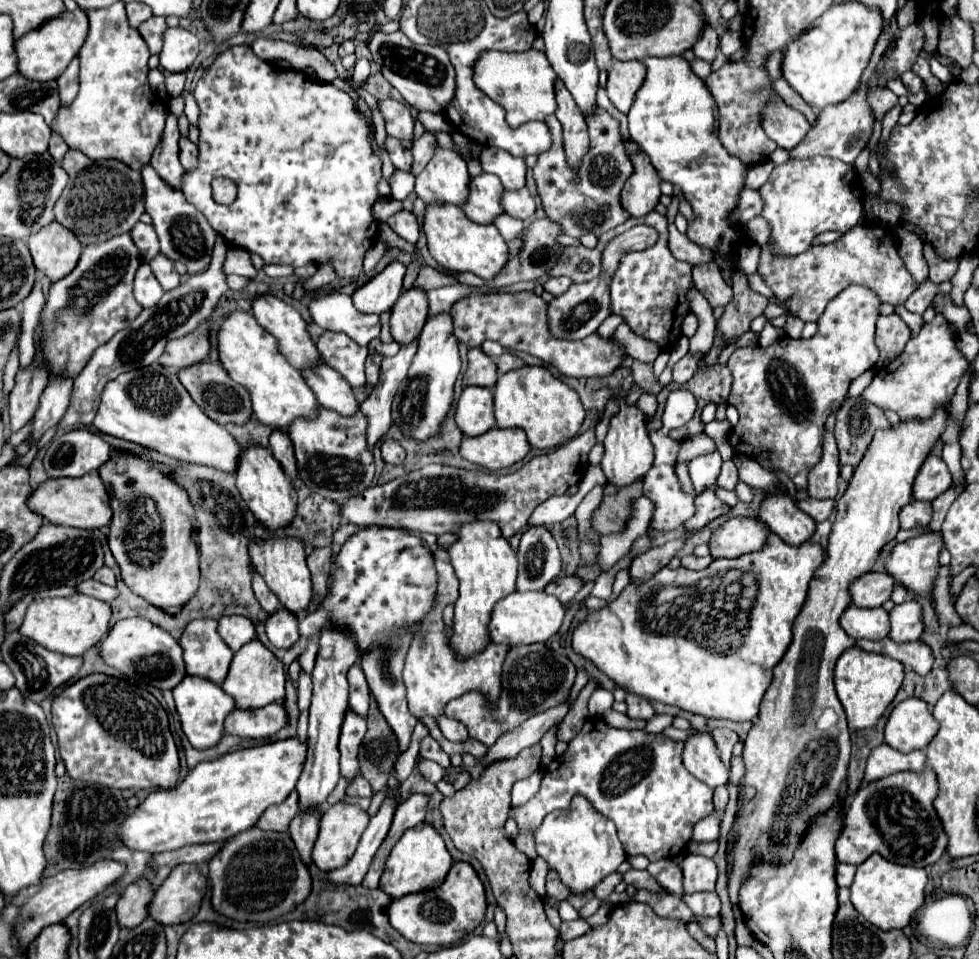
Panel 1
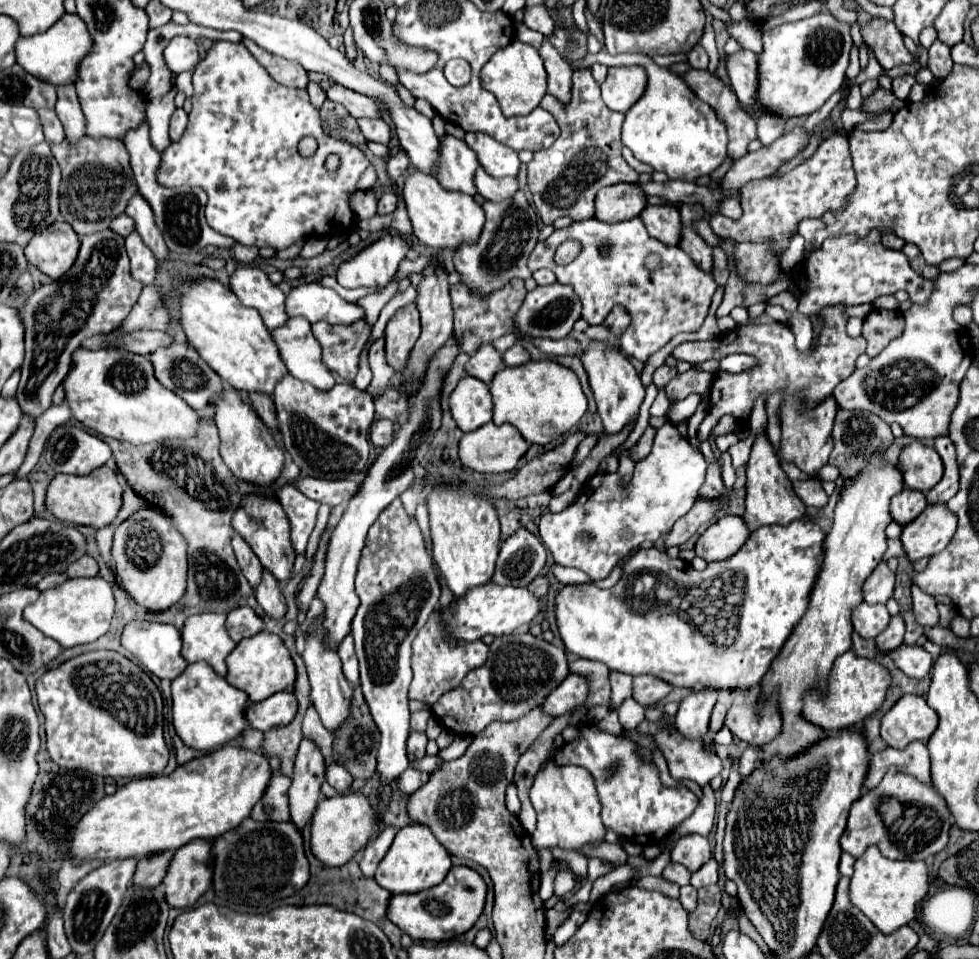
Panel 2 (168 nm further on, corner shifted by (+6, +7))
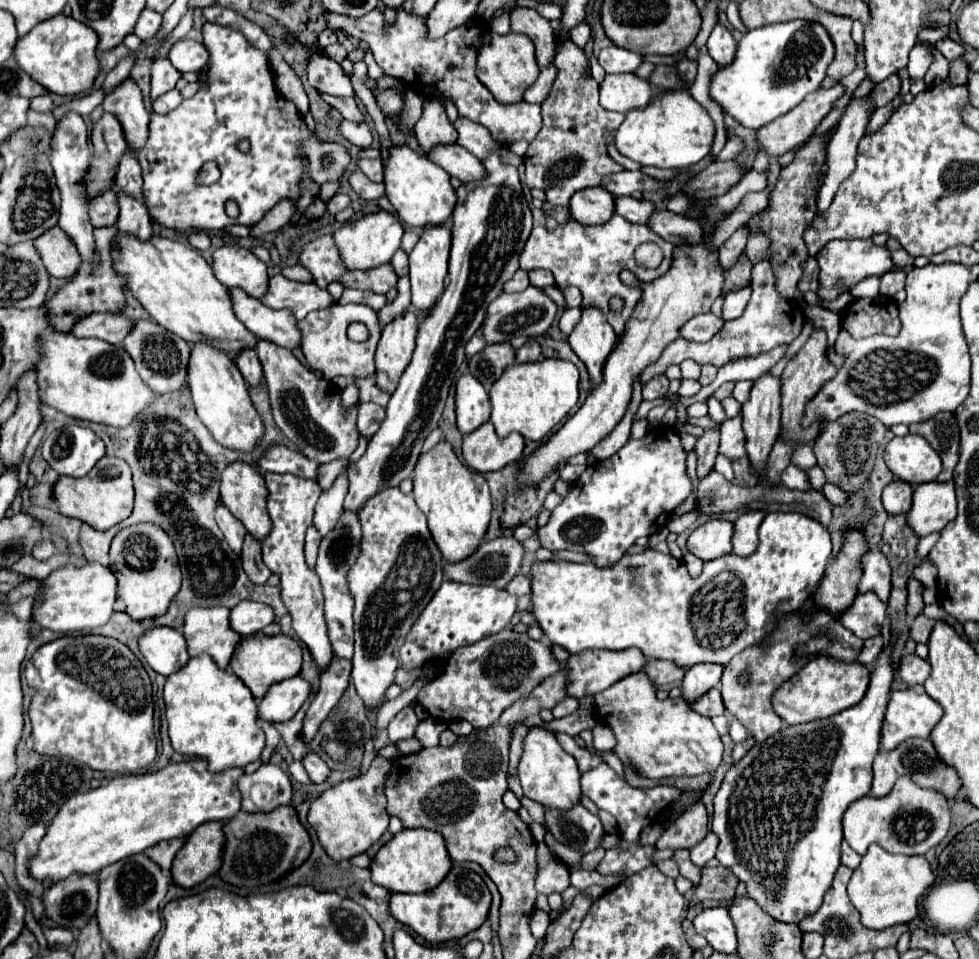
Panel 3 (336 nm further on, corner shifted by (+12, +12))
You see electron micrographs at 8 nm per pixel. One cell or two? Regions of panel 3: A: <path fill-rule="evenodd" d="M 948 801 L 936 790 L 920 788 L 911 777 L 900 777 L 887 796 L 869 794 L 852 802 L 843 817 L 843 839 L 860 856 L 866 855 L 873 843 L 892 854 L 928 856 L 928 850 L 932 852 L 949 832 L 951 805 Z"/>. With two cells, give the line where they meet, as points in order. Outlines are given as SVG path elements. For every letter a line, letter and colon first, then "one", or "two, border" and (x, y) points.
A: one

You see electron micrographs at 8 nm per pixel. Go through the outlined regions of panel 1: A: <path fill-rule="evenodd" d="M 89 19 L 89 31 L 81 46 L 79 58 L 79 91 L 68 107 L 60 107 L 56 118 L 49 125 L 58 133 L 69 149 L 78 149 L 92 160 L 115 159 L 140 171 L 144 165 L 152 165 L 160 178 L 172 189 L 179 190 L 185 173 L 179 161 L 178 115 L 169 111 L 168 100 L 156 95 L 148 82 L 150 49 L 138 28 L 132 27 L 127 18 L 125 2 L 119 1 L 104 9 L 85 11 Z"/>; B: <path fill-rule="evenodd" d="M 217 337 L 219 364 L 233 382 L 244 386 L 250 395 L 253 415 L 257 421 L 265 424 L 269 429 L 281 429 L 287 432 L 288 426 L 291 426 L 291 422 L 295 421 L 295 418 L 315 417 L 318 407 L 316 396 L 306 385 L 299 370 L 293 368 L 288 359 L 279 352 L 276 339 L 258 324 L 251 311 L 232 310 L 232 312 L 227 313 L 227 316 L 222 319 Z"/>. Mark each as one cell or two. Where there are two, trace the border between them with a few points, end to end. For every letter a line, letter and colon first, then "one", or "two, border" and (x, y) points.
A: two, border (168, 110), (161, 137), (151, 152), (149, 162)
B: one

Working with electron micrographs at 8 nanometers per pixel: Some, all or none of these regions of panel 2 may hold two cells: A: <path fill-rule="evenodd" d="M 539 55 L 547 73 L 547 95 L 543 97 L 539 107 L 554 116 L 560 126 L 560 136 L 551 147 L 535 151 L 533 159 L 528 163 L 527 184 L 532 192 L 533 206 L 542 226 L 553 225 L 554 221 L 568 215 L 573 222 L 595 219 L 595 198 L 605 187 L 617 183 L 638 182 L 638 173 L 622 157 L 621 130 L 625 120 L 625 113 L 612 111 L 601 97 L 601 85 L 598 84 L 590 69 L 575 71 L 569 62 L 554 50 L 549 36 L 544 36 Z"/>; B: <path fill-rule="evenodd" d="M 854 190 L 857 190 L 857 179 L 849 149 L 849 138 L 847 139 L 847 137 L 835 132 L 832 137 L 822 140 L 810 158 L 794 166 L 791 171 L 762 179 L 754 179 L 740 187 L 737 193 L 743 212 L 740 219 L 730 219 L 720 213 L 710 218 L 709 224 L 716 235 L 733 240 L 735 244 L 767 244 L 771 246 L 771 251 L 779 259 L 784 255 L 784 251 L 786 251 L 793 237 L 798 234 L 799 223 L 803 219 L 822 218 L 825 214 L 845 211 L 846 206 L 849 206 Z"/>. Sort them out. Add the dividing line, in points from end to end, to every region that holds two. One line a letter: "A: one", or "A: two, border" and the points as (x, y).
A: two, border (574, 70), (571, 78), (570, 99), (568, 103), (559, 102), (551, 94), (547, 94)
B: one

